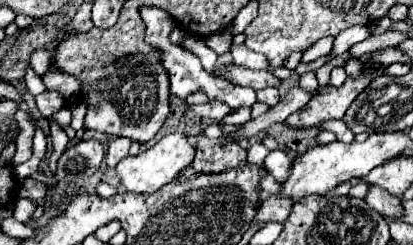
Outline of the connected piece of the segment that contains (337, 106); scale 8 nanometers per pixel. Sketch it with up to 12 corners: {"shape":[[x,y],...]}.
{"shape":[[373,68],[341,88],[325,86],[305,108],[285,120],[289,128],[315,128],[343,118],[371,78]]}

